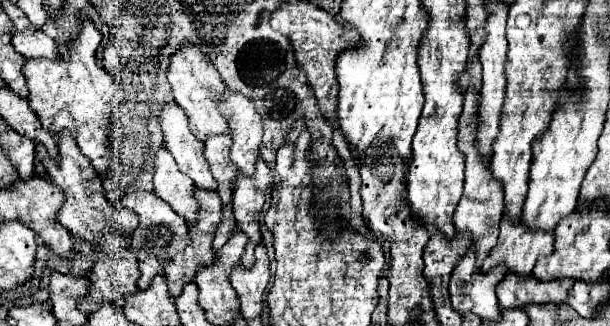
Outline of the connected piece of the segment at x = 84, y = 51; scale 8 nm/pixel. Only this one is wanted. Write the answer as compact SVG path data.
M86 18L80 22L78 36L66 44L58 58L26 58L22 74L28 84L30 108L38 114L42 126L50 132L70 130L82 154L90 158L98 172L104 172L116 164L116 156L110 152L110 114L124 98L124 92L96 62L96 48L100 46L100 40L100 32Z

